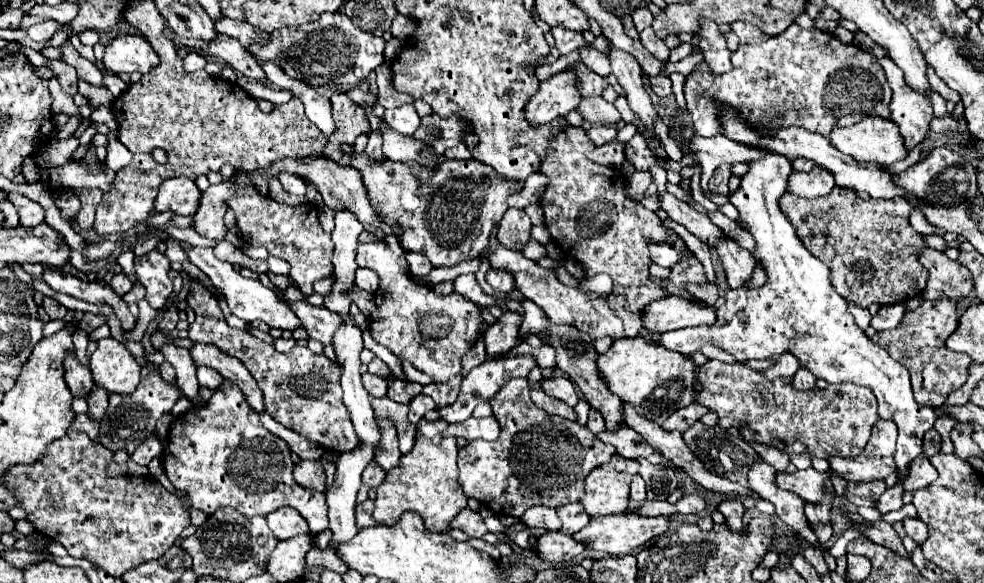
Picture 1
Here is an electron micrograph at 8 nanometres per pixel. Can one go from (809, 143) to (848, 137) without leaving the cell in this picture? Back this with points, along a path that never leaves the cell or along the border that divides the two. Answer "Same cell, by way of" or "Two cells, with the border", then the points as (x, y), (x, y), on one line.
Two cells, with the border (830, 137), (835, 148), (843, 152), (843, 154), (848, 154), (859, 162), (875, 163), (885, 168)

